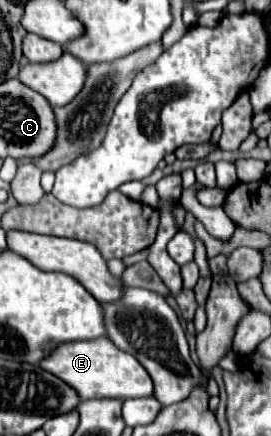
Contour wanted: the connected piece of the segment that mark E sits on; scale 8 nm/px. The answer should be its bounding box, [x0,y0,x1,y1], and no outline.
[41,336,153,400]

